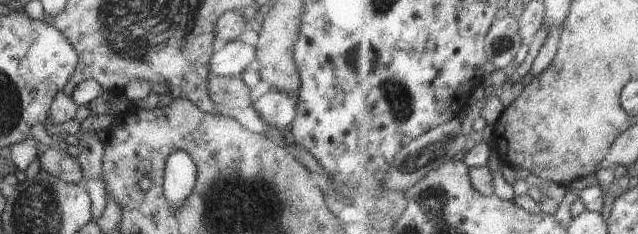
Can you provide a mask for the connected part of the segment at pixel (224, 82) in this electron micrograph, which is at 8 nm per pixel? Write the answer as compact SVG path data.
M209 74L207 86L210 99L224 113L245 109L251 104L250 89L241 76Z

